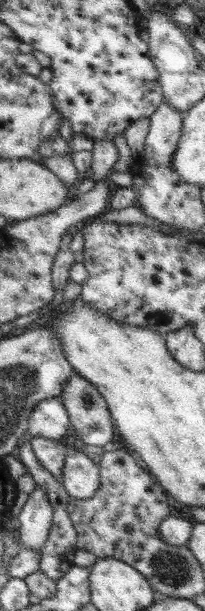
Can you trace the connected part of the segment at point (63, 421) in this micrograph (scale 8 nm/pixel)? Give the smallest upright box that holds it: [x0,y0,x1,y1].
[28,398,71,440]

